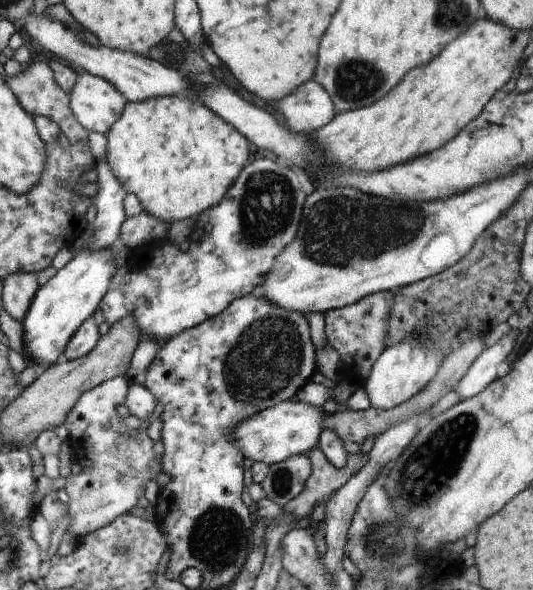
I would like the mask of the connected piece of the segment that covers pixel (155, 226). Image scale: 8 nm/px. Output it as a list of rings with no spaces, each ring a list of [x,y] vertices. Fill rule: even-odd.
[[[142,212],[133,217],[127,217],[121,225],[118,242],[133,250],[148,242],[155,243],[169,231],[168,225],[152,217],[149,213]]]

